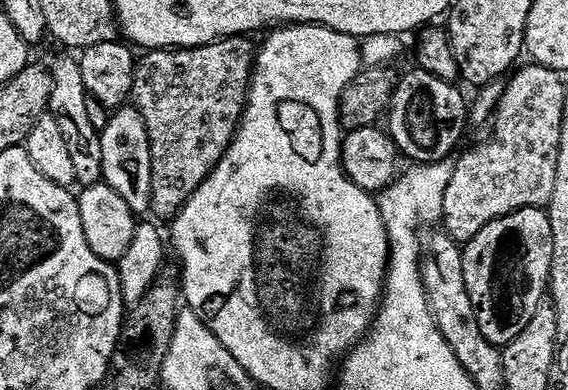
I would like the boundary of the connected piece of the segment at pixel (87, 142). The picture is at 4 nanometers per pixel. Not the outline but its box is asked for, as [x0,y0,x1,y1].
[49,55,103,187]

